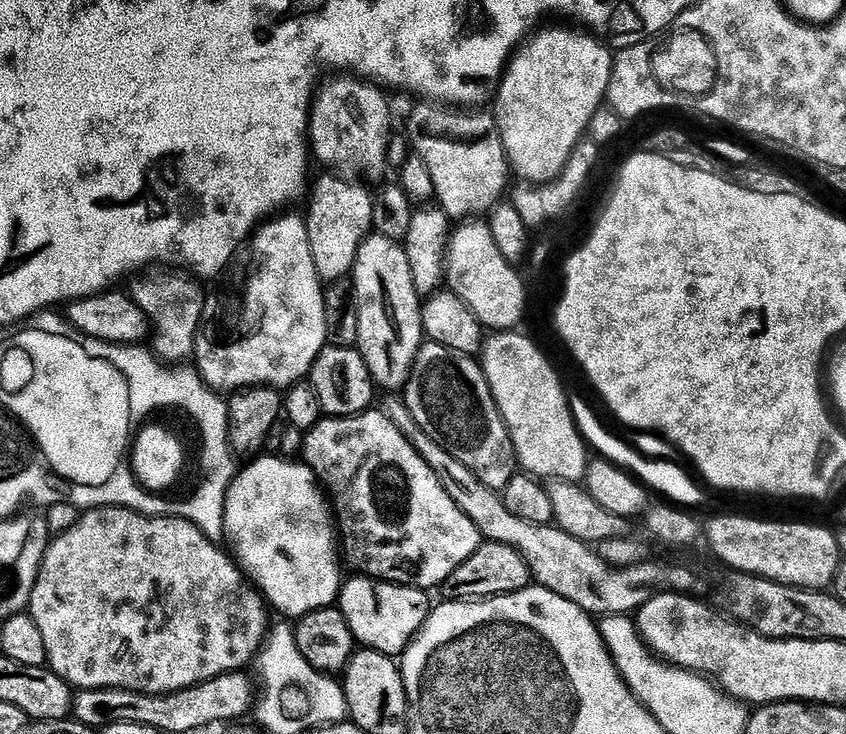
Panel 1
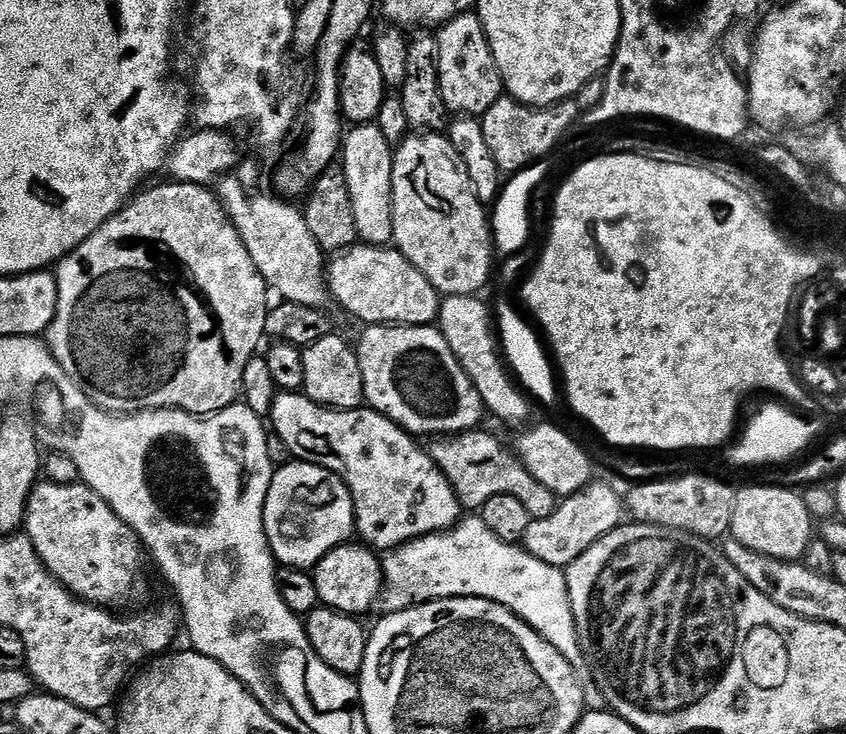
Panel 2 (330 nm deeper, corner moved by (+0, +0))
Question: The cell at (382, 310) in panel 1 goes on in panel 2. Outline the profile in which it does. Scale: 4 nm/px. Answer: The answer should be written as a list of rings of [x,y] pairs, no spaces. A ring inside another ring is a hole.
[[[364,123],[352,128],[353,132],[342,140],[342,167],[346,174],[346,186],[350,190],[350,202],[354,210],[354,226],[357,237],[368,246],[388,246],[392,238],[392,174],[394,171],[394,150],[388,145],[382,130],[375,123]]]

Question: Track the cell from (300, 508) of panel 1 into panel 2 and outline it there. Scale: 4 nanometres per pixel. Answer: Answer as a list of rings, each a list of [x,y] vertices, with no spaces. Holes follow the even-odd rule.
[[[291,463],[272,473],[264,507],[264,534],[277,565],[312,570],[324,555],[353,539],[356,511],[350,490],[339,476],[317,464]]]

